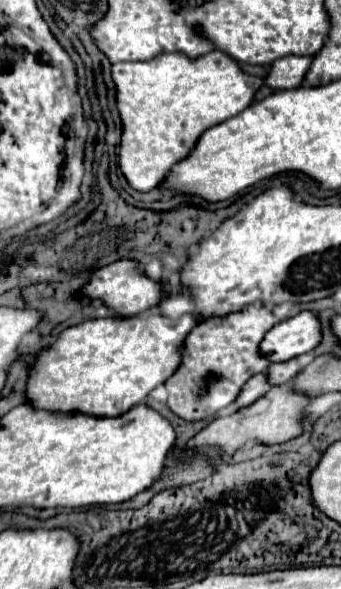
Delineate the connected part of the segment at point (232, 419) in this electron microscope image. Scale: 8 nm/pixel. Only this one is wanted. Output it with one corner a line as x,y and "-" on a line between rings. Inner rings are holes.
290,383
274,385
274,387
270,387
270,391
264,397
260,397
252,405
246,405
232,415
226,415
226,417
220,417
216,421
212,421
206,429
202,429
202,433
198,433
192,441
188,441
188,447
220,445
226,455
232,455
240,445
244,445
250,439
258,439
258,441
268,443
268,445
284,443
288,439
294,439
294,437
302,435
302,431
304,431
302,429
304,409
310,403
312,403
312,397
308,397
304,393
298,393
296,389
292,389

